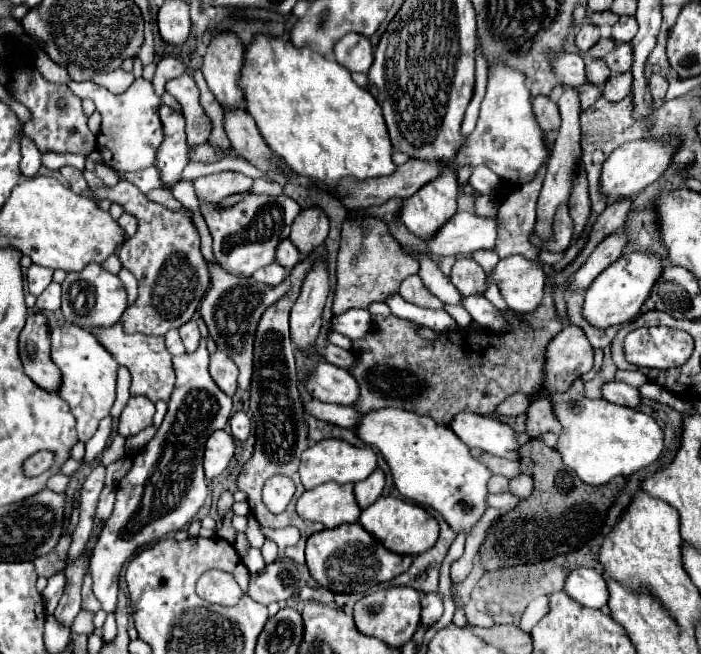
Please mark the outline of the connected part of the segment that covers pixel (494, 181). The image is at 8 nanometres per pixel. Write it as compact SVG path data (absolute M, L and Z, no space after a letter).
M475 167L473 169L473 173L471 173L471 177L469 177L469 185L481 195L481 193L487 193L487 195L491 195L497 187L499 187L499 177L491 171L491 169L487 169L487 167Z

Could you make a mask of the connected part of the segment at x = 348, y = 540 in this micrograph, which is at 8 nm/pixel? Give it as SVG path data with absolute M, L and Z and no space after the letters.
M345 523L333 529L323 529L307 539L307 567L311 577L333 593L363 593L371 585L391 581L405 573L413 563L411 555L397 555L385 549L373 535L369 535L359 523Z

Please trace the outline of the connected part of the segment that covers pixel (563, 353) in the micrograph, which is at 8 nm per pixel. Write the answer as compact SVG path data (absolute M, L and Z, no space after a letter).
M567 325L549 343L543 385L549 389L549 395L559 395L591 367L593 367L593 347L585 331L577 325Z

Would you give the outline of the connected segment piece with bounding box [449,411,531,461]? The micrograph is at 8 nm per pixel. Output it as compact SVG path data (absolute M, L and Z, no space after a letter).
M467 411L459 413L449 427L467 447L477 447L509 461L519 461L521 445L531 439L527 433L517 433L509 423L497 417L481 417L477 413Z

